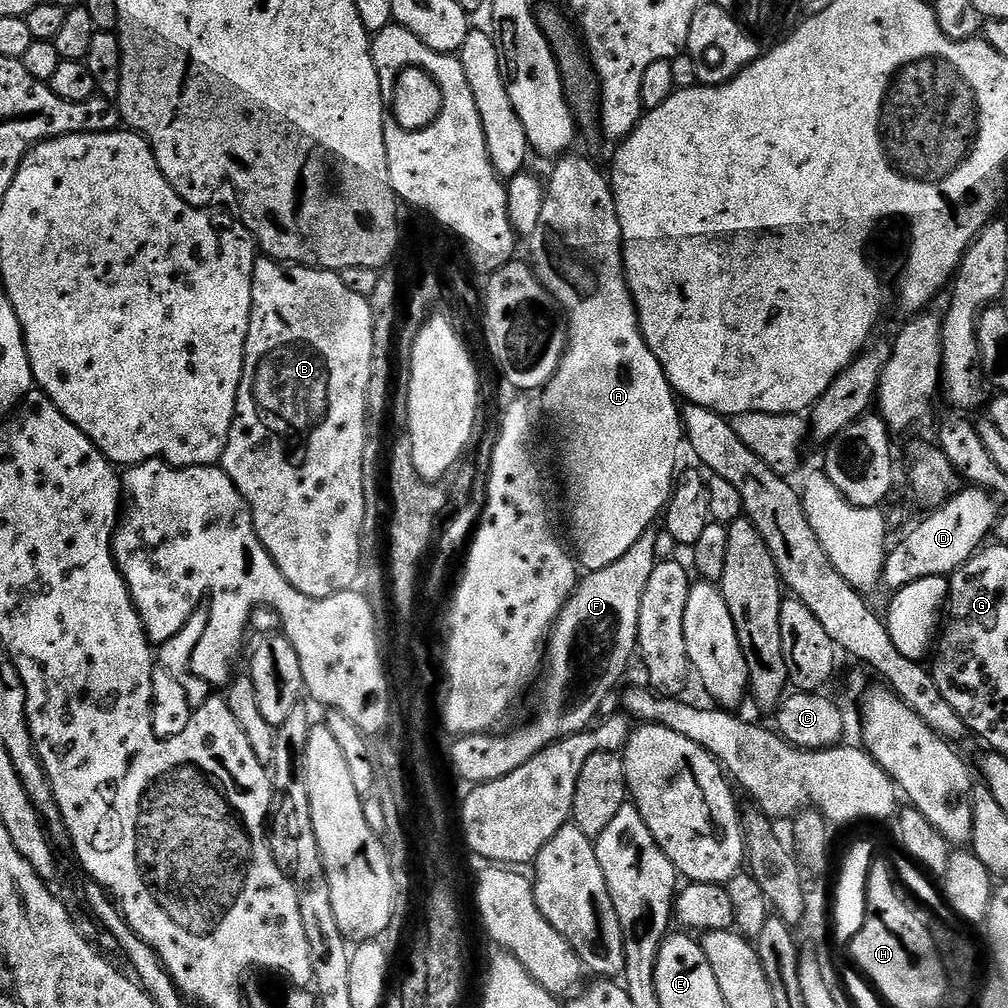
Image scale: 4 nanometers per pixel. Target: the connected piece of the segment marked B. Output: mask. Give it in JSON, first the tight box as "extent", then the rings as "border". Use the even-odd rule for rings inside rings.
{"extent":[222,258,374,598],"border":[[[271,258],[257,259],[254,266],[254,278],[252,279],[252,313],[250,314],[250,330],[246,334],[246,350],[244,351],[244,369],[238,386],[238,398],[236,399],[236,413],[234,422],[230,426],[228,444],[224,447],[222,467],[224,473],[232,479],[234,486],[244,495],[244,501],[252,510],[252,521],[256,527],[258,538],[264,549],[272,555],[276,565],[282,570],[282,574],[302,594],[310,598],[326,598],[339,592],[347,592],[356,584],[358,570],[360,569],[360,531],[364,521],[364,491],[362,490],[362,454],[364,453],[364,438],[368,434],[368,391],[370,390],[370,374],[372,373],[372,355],[374,354],[374,322],[372,321],[372,307],[368,304],[368,297],[354,294],[346,282],[335,271],[311,266],[288,266]]]}

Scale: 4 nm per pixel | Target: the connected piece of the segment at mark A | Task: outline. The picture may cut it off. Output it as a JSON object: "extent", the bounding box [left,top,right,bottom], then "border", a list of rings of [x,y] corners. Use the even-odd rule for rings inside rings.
{"extent":[530,154,686,573],"border":[[[575,154],[561,155],[559,159],[555,161],[556,169],[552,172],[552,177],[547,177],[546,180],[546,191],[544,194],[544,205],[542,206],[542,222],[538,226],[534,237],[534,243],[536,243],[536,249],[532,252],[532,258],[530,257],[531,263],[534,265],[535,273],[537,278],[540,280],[542,286],[547,290],[553,298],[556,299],[560,305],[564,316],[567,319],[568,324],[568,344],[567,351],[564,357],[561,359],[561,364],[557,368],[557,372],[553,375],[553,378],[547,385],[542,389],[542,395],[544,395],[544,408],[552,415],[554,423],[560,427],[560,460],[564,463],[564,484],[568,487],[568,504],[572,507],[572,540],[576,543],[574,547],[575,555],[578,557],[579,563],[582,565],[585,573],[597,572],[602,570],[606,566],[610,566],[610,562],[618,562],[618,558],[622,558],[622,554],[626,554],[626,550],[630,550],[630,546],[634,546],[634,542],[638,542],[638,538],[642,538],[642,534],[646,534],[648,528],[653,527],[661,519],[662,513],[665,508],[668,507],[668,501],[672,499],[672,490],[674,487],[674,481],[677,479],[676,476],[676,455],[680,452],[680,444],[682,448],[682,441],[685,439],[686,433],[682,423],[682,408],[678,403],[677,397],[674,395],[672,390],[672,383],[666,378],[664,373],[664,367],[658,362],[658,358],[654,358],[654,354],[650,350],[650,346],[646,342],[646,338],[642,334],[640,329],[640,316],[636,312],[636,299],[632,296],[631,290],[628,288],[628,280],[624,276],[624,239],[622,238],[622,230],[620,229],[620,216],[616,212],[616,194],[612,190],[609,177],[604,176],[600,173],[600,168],[592,160],[587,160],[584,156],[574,156]]]}

